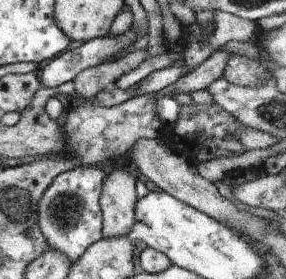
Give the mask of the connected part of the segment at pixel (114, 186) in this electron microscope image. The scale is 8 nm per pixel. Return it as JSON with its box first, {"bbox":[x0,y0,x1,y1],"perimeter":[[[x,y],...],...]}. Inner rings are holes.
{"bbox":[99,168,138,238],"perimeter":[[[124,168],[114,169],[106,175],[102,183],[99,204],[103,213],[102,238],[127,236],[134,225],[134,205],[138,201],[136,193],[136,177]]]}

